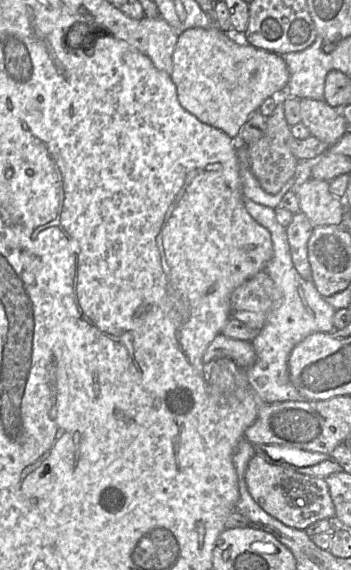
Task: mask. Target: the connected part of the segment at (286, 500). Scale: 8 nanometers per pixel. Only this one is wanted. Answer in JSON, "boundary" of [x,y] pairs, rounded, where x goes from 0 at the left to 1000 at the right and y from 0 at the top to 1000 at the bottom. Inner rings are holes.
{"boundary":[[[724,798],[707,812],[698,846],[721,877],[758,900],[815,923],[866,932],[906,912],[932,911],[949,916],[954,909],[954,889],[934,851],[915,837],[892,837],[778,816],[746,802]]]}

